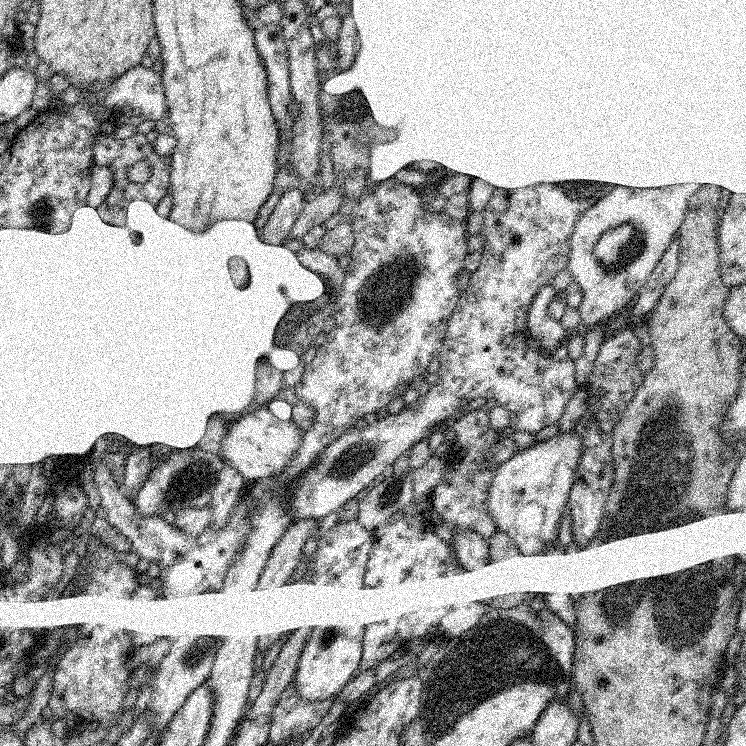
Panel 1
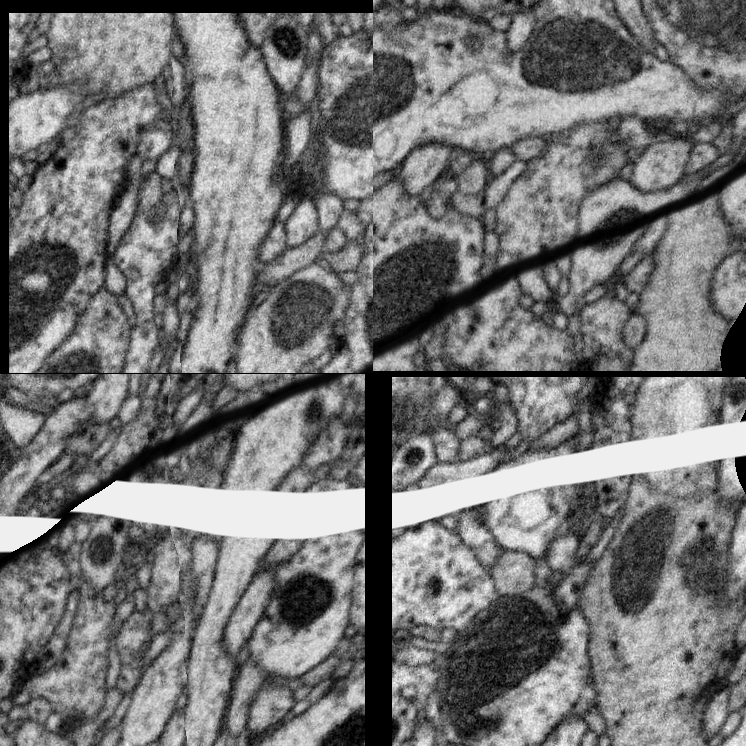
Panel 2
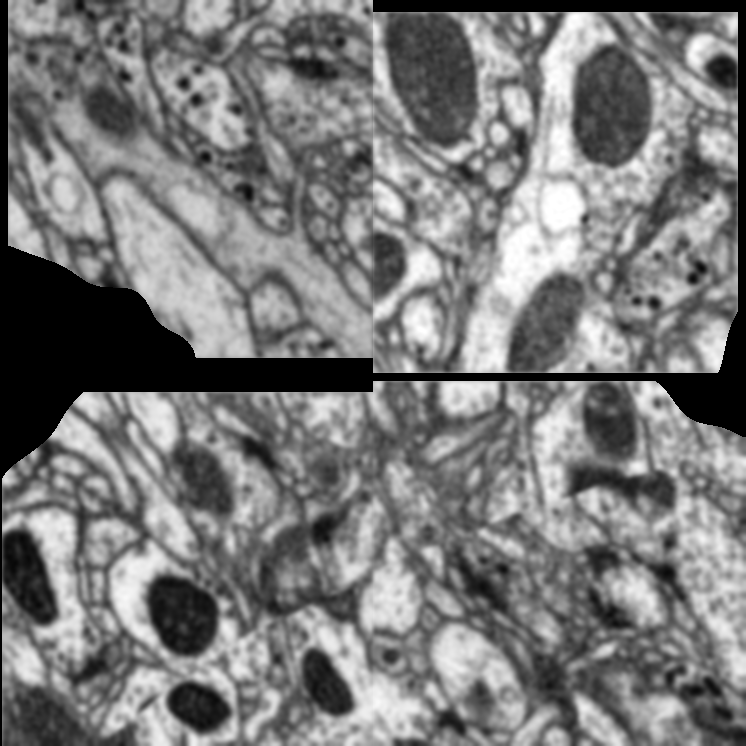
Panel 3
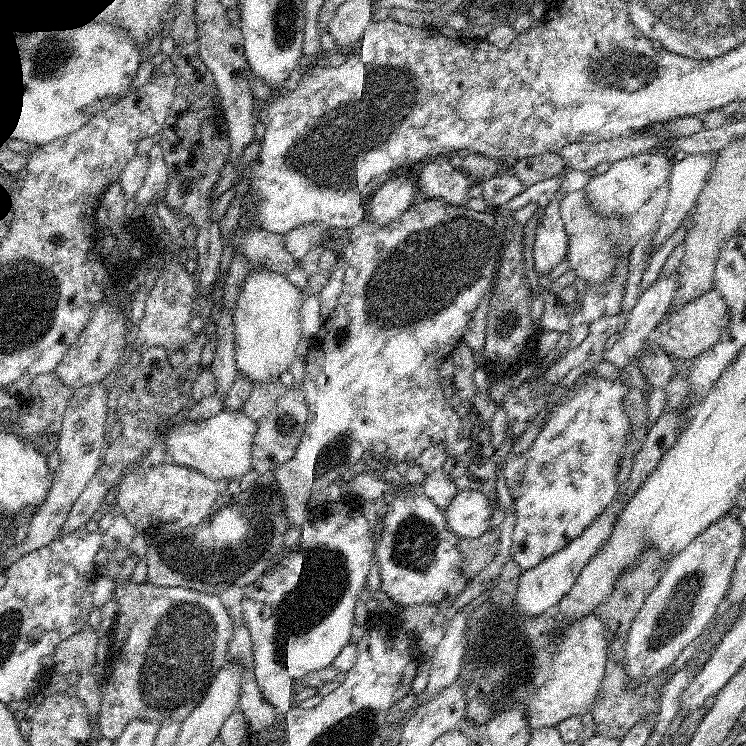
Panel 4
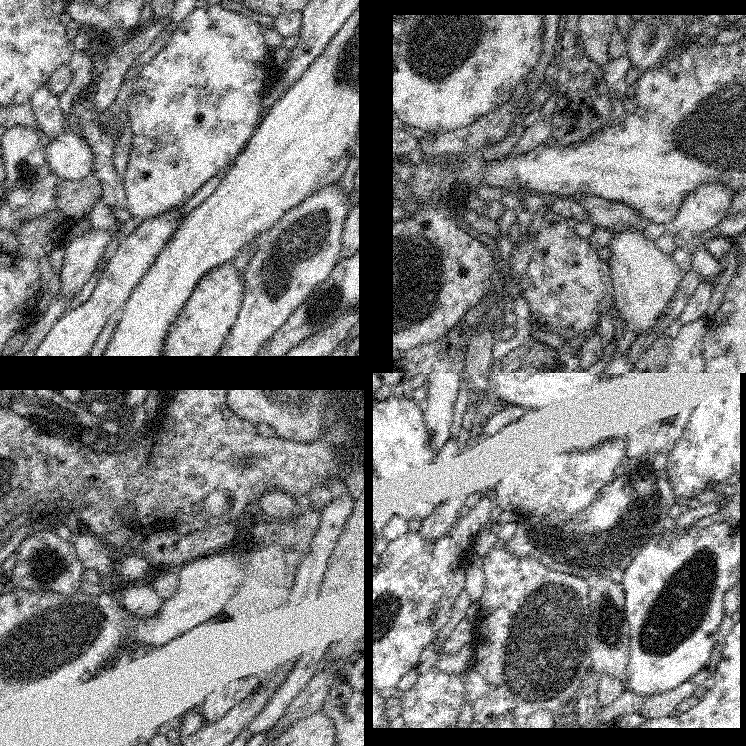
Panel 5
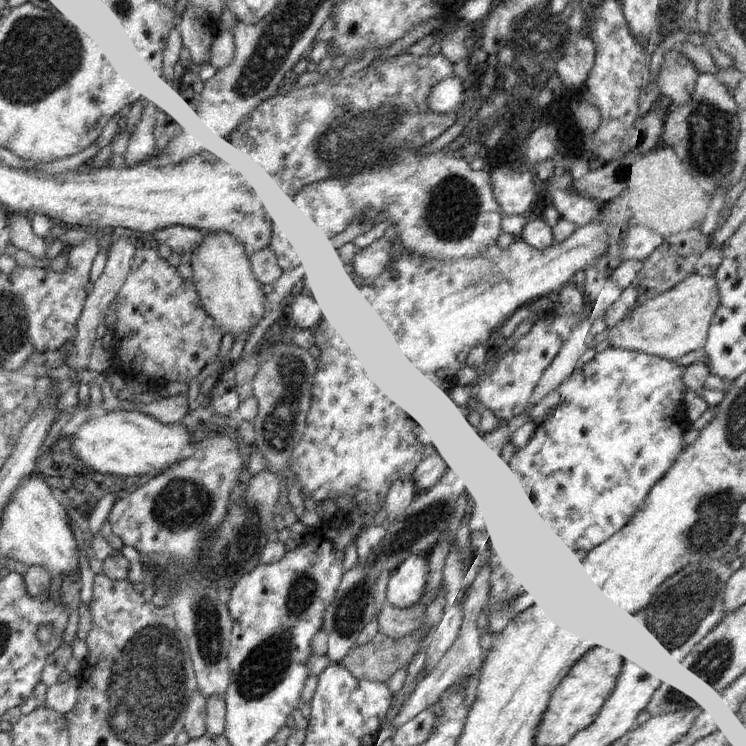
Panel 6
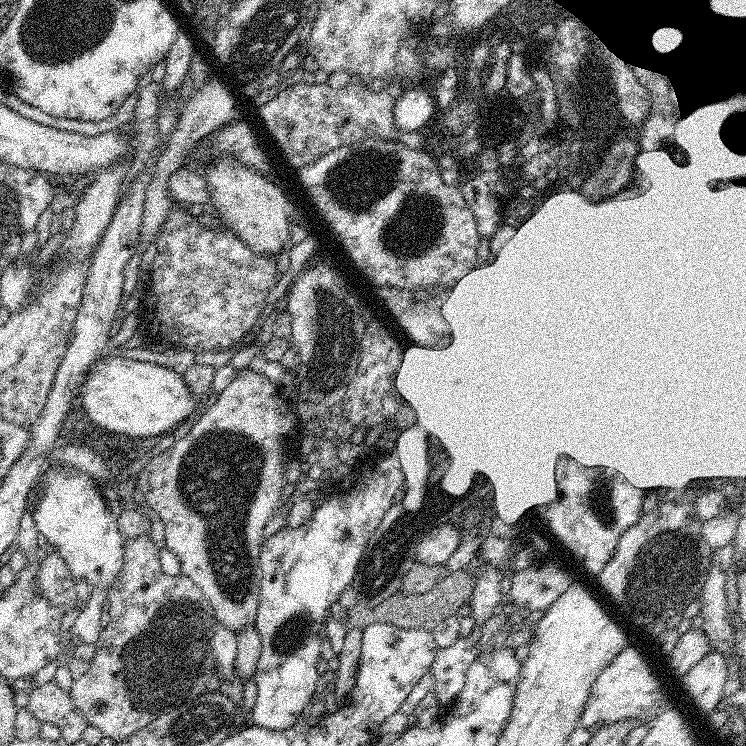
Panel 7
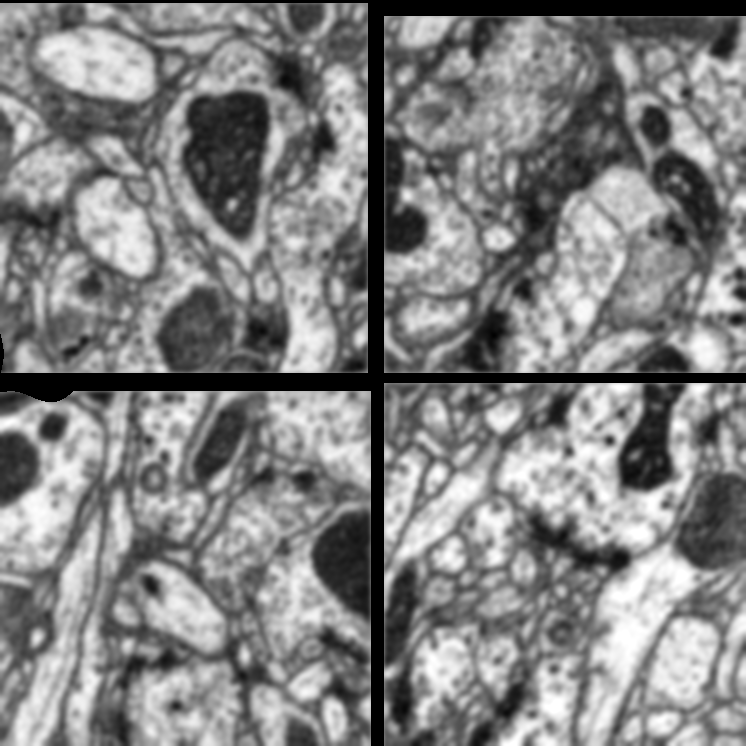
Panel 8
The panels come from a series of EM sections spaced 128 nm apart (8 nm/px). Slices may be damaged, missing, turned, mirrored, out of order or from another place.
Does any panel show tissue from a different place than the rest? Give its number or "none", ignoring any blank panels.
none

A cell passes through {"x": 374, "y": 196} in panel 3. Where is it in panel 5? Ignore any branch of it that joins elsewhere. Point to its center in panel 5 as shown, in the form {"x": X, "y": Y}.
{"x": 142, "y": 601}

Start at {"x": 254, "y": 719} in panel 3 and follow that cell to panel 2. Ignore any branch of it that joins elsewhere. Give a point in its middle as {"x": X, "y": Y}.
{"x": 444, "y": 475}

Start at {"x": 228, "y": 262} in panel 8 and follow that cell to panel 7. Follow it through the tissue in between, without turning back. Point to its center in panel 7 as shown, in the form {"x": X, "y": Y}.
{"x": 224, "y": 640}

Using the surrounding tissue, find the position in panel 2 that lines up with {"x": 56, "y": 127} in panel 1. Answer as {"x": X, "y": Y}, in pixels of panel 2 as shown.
{"x": 70, "y": 166}

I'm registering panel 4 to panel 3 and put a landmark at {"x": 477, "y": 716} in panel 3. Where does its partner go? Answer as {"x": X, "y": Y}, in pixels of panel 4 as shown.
{"x": 304, "y": 323}

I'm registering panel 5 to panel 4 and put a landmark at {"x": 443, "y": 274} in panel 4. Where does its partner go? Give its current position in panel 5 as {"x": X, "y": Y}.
{"x": 45, "y": 648}

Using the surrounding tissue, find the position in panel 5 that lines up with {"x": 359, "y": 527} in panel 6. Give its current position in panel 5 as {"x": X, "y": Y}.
{"x": 3, "y": 116}

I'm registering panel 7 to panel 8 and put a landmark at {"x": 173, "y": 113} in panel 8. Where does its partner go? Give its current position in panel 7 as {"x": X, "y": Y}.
{"x": 174, "y": 445}

